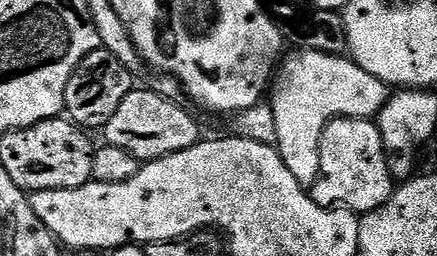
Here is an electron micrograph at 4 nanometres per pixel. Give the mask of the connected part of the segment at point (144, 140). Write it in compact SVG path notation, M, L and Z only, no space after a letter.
M150 87L133 88L132 93L122 99L118 111L110 115L110 123L104 125L103 140L114 147L122 147L122 151L130 151L130 155L134 155L134 159L142 163L186 151L201 140L202 133L199 123L182 106L180 101L166 99Z

